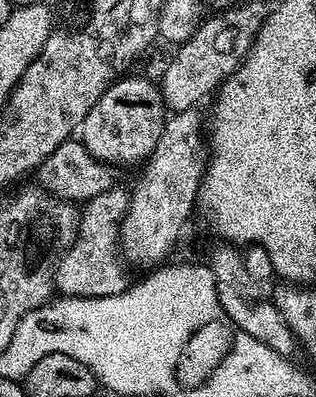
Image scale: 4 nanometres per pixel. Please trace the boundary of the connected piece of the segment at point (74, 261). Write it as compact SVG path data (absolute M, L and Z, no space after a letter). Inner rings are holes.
M113 187L83 202L76 240L60 254L54 266L54 285L63 296L113 297L128 292L130 278L124 274L125 262L119 242L120 223L128 210L128 198L125 190L123 193L119 187Z

